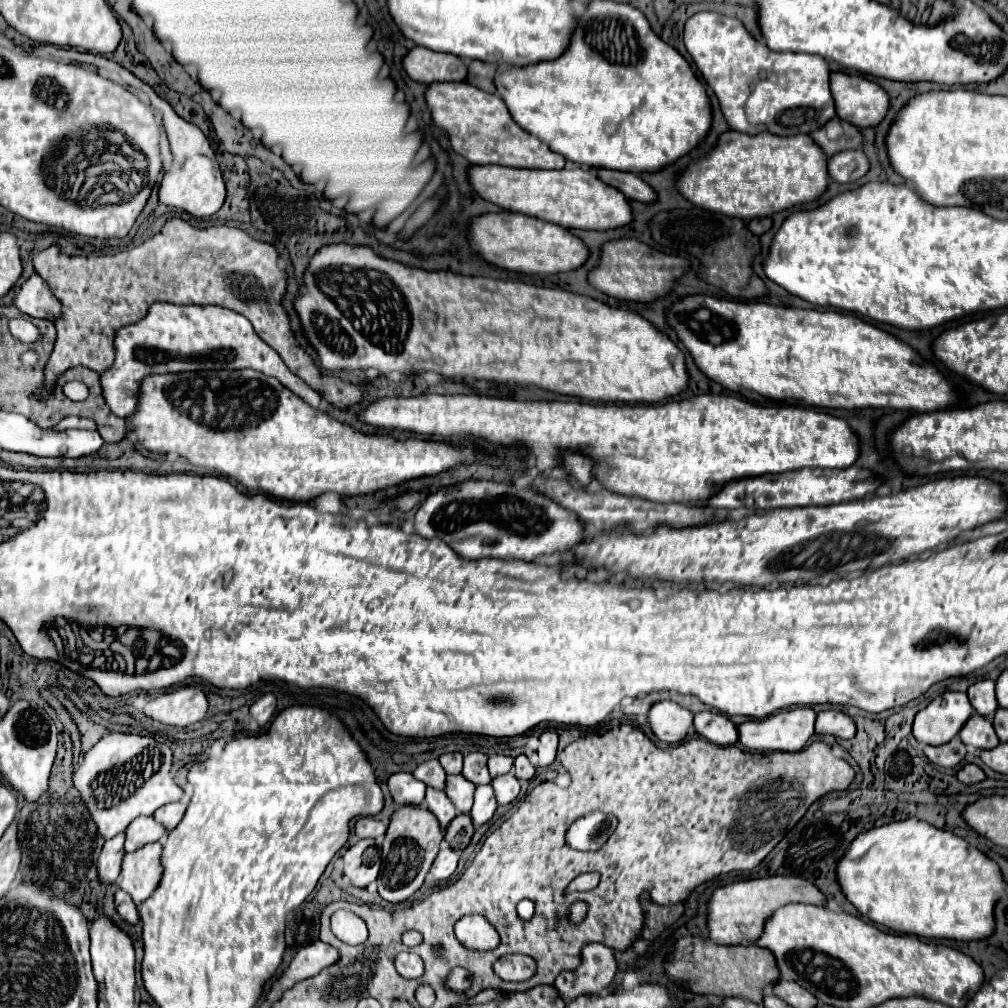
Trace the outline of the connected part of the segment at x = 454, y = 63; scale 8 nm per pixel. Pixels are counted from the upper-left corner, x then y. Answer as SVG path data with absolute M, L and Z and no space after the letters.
M414 47L402 59L402 67L410 79L418 83L434 81L464 81L466 65L460 57L450 53L436 53L426 47Z

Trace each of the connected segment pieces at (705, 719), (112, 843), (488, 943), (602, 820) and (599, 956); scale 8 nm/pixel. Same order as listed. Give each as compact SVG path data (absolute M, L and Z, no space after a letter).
M714 711L694 713L694 731L716 745L734 745L738 741L736 725L726 715Z
M118 833L116 837L108 839L104 843L104 849L98 857L98 879L104 887L110 887L116 883L120 875L120 865L124 857L124 833Z
M464 915L456 925L454 925L456 937L462 945L468 949L494 949L498 945L498 933L492 929L492 925L482 917L482 915Z
M600 811L592 815L580 817L566 833L566 841L570 847L578 851L596 851L598 847L608 841L608 837L614 833L618 825L618 819L614 815L604 815Z
M590 943L582 947L582 963L576 971L564 971L556 977L554 987L564 999L576 999L578 995L600 993L610 987L616 975L614 953L602 943Z

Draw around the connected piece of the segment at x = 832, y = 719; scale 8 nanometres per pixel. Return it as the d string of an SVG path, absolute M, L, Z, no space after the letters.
M826 709L826 711L820 711L818 717L816 717L816 733L820 733L820 735L828 733L828 735L834 735L834 737L850 739L856 733L856 725L846 713Z

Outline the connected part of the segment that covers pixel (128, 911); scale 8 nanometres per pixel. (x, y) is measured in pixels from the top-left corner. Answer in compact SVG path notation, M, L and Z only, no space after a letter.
M116 891L116 895L114 895L114 905L116 905L118 915L120 915L124 921L128 921L128 923L132 923L132 925L138 925L138 923L140 923L138 909L136 909L136 905L132 903L130 895L126 895L124 891Z

